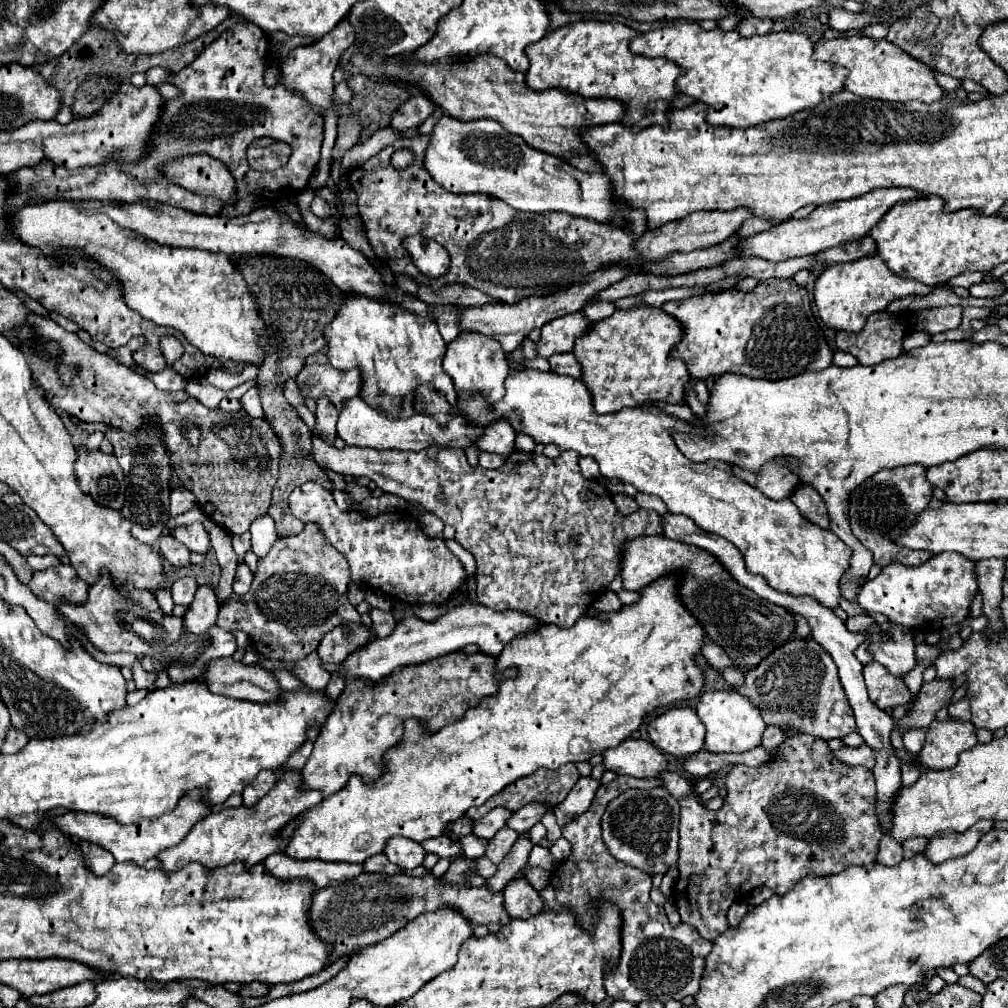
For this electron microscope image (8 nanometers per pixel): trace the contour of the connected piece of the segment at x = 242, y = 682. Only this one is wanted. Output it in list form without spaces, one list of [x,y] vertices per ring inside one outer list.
[[[234,658],[212,660],[202,680],[208,682],[214,694],[238,700],[268,704],[280,696],[280,686],[270,672],[258,666],[244,666]]]

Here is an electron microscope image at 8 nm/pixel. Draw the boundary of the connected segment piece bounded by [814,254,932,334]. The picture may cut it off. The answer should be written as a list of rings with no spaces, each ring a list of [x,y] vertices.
[[[874,254],[870,258],[860,258],[856,262],[836,264],[826,268],[816,280],[814,302],[826,326],[830,326],[832,330],[844,330],[844,332],[856,334],[864,328],[870,314],[884,310],[892,300],[908,294],[926,296],[930,292],[932,292],[930,286],[892,274],[884,264],[884,260],[880,258],[880,254]]]

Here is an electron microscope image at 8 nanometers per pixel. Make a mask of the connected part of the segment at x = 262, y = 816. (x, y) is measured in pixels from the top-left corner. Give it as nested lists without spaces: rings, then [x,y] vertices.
[[[282,768],[278,770],[276,788],[272,788],[256,806],[224,808],[216,814],[202,818],[196,826],[192,826],[190,834],[182,842],[178,842],[168,850],[162,850],[156,856],[160,860],[158,868],[162,872],[174,872],[186,866],[188,862],[200,862],[208,870],[222,868],[232,862],[244,862],[246,868],[252,868],[266,856],[282,852],[288,846],[288,838],[280,836],[282,828],[322,802],[320,792],[300,788],[300,778],[302,778],[300,772],[288,772],[286,768]]]

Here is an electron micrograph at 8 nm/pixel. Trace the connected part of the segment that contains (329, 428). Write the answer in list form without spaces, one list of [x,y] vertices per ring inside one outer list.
[[[320,398],[318,408],[316,408],[316,426],[312,430],[312,436],[318,436],[324,442],[334,444],[334,440],[336,440],[336,420],[338,420],[338,412],[334,410],[334,406],[328,404],[328,400]]]

